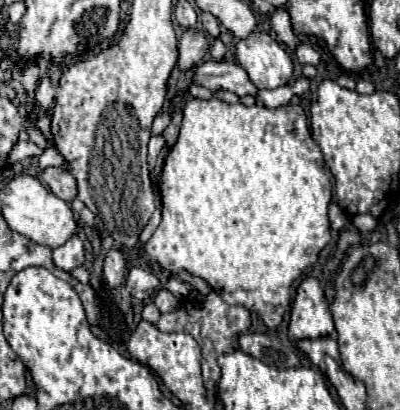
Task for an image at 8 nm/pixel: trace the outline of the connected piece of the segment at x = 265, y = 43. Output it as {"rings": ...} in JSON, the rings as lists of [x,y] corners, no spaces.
{"rings":[[[265,32],[239,40],[235,46],[235,56],[257,88],[279,88],[291,80],[291,56]]]}

